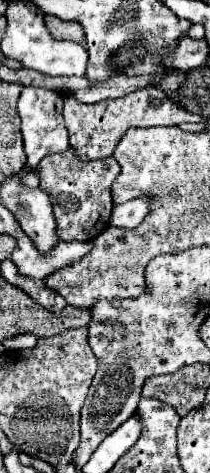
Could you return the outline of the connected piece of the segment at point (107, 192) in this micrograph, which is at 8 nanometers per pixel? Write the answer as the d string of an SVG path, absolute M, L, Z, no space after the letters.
M69 148L67 152L45 156L37 166L29 170L39 174L39 188L51 196L53 214L57 218L57 234L61 240L93 240L109 226L113 208L111 184L121 170L113 156L95 162L81 162Z

